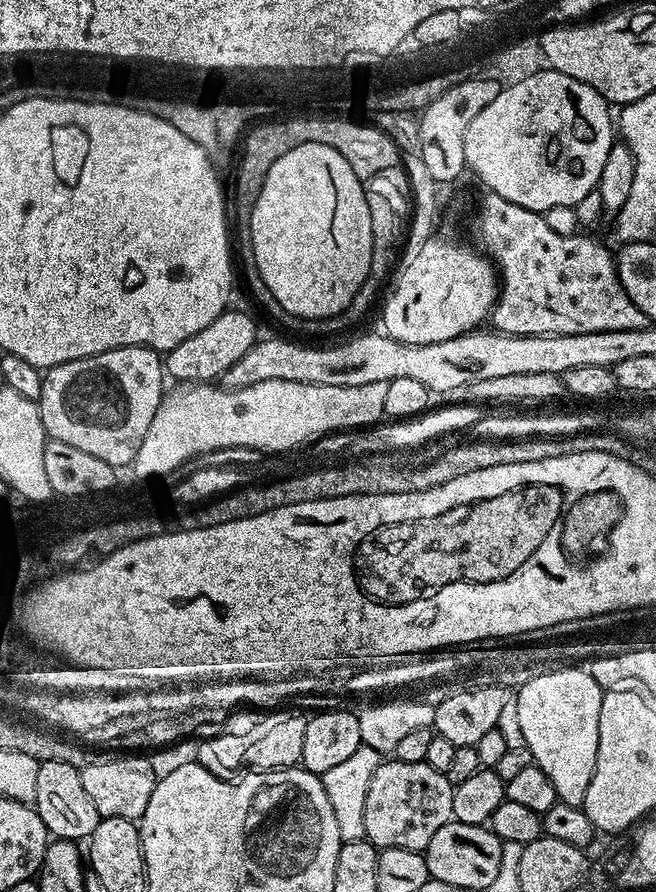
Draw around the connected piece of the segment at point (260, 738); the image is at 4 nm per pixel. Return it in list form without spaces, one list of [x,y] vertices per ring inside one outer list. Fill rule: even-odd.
[[[286,710],[277,711],[269,720],[260,720],[253,728],[248,728],[245,732],[228,732],[225,736],[216,736],[213,740],[208,740],[200,748],[200,756],[198,762],[206,770],[210,770],[210,774],[214,774],[223,780],[232,780],[234,774],[232,772],[243,773],[245,770],[287,770],[297,767],[302,761],[302,744],[306,742],[306,728],[308,726],[309,717],[303,716],[300,712],[284,712]]]

